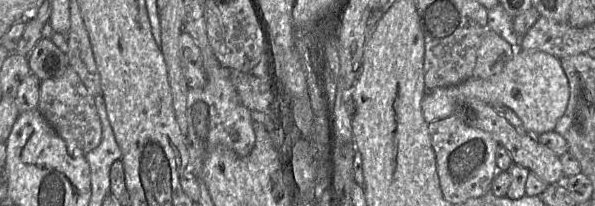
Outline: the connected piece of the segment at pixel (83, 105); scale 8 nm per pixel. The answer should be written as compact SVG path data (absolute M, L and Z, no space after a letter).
M70 65L62 76L40 82L38 110L65 141L72 156L85 157L101 142L102 126L95 99Z

